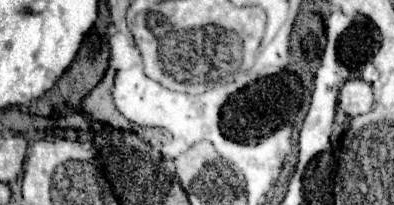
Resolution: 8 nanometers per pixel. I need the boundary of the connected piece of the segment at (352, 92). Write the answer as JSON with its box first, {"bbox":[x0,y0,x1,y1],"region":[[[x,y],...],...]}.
{"bbox":[338,80,372,116],"region":[[[348,80],[338,94],[338,108],[348,116],[360,116],[372,108],[372,86],[364,80]]]}

